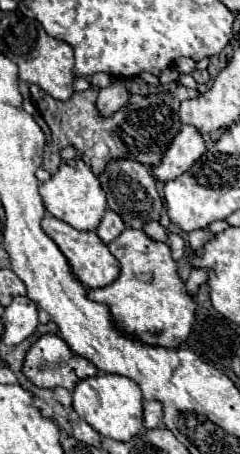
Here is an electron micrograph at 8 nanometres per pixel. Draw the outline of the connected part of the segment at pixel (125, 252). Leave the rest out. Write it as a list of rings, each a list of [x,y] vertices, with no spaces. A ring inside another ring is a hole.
[[[125,229],[107,247],[121,263],[121,273],[111,285],[89,289],[89,299],[107,305],[115,327],[143,345],[179,347],[185,343],[195,319],[195,303],[193,297],[185,293],[185,285],[177,275],[177,263],[171,259],[169,245],[151,239],[143,229]]]

